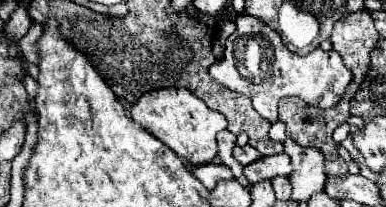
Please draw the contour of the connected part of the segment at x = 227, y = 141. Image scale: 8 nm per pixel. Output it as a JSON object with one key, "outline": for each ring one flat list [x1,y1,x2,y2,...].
{"outline":[[224,130,220,132,218,136,218,154,222,158,222,162,226,166,230,166,230,170,234,172,234,178,242,184,246,189,250,190,251,185,244,176,244,168,240,166,240,163,232,156,232,148,236,146,236,136,230,132,230,130]]}

